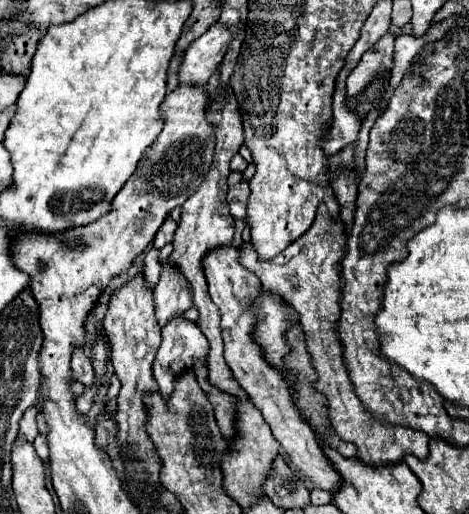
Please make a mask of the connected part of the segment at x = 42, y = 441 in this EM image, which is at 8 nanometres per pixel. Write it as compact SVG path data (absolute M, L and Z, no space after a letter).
M39 434L33 441L36 453L44 461L48 462L49 460L49 448L47 444L46 435Z

